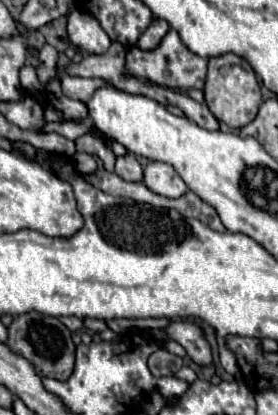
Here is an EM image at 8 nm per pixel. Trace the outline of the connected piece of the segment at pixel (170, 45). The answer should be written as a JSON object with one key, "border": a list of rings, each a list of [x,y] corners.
{"border":[[[169,30],[163,36],[163,40],[159,42],[159,46],[153,50],[141,50],[137,46],[131,46],[125,54],[125,68],[127,68],[129,76],[139,78],[139,80],[141,80],[141,70],[143,70],[147,82],[157,84],[157,86],[165,86],[165,88],[173,88],[173,90],[191,90],[191,88],[203,90],[205,74],[207,74],[207,58],[201,58],[201,56],[195,56],[193,52],[189,52],[181,44],[179,34],[175,30]]]}

